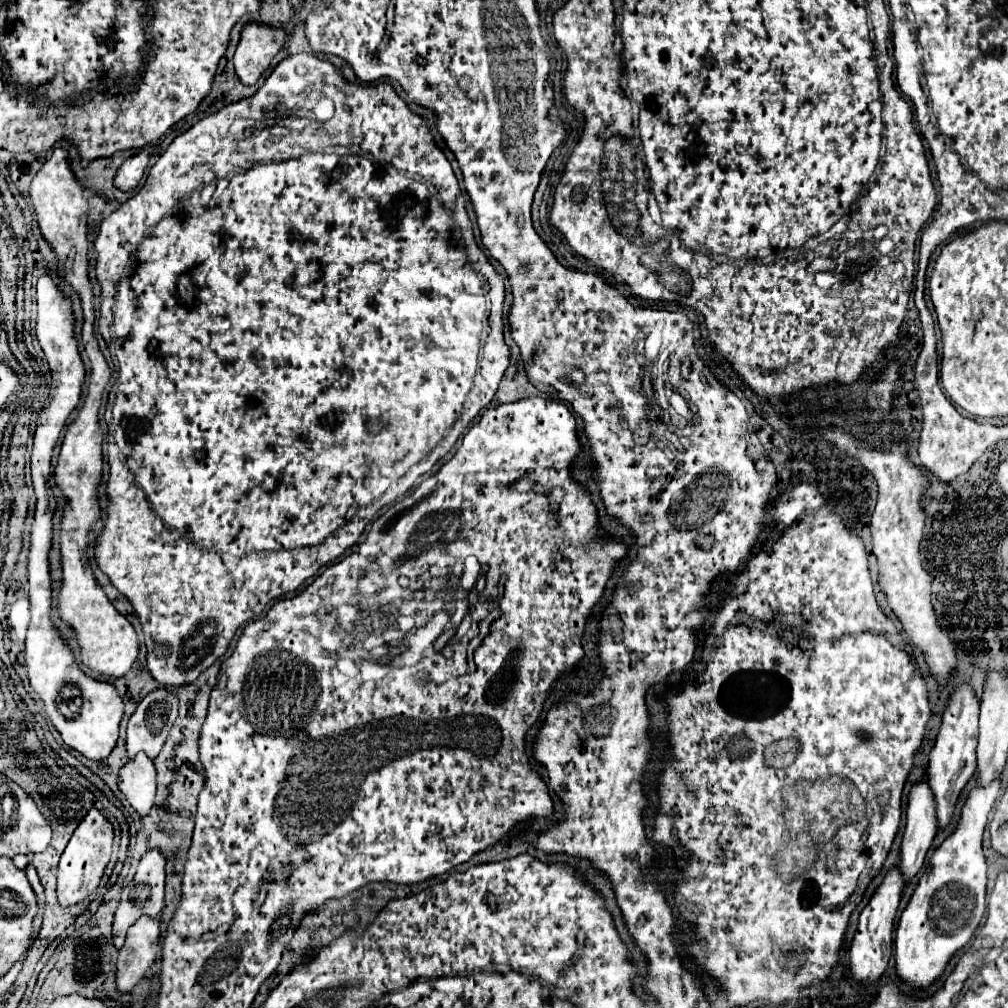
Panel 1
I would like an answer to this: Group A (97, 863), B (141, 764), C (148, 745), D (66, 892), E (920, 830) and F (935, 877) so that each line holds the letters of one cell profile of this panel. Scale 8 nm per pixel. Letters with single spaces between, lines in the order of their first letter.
A D
B
C
E
F

